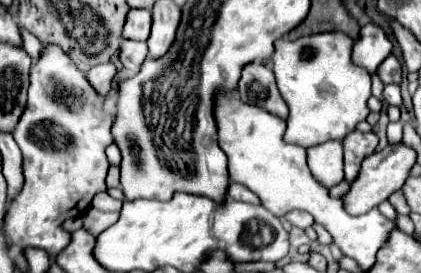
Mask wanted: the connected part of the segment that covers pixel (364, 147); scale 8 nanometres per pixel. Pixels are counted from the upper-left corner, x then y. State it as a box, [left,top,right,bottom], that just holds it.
[342,131,378,183]

